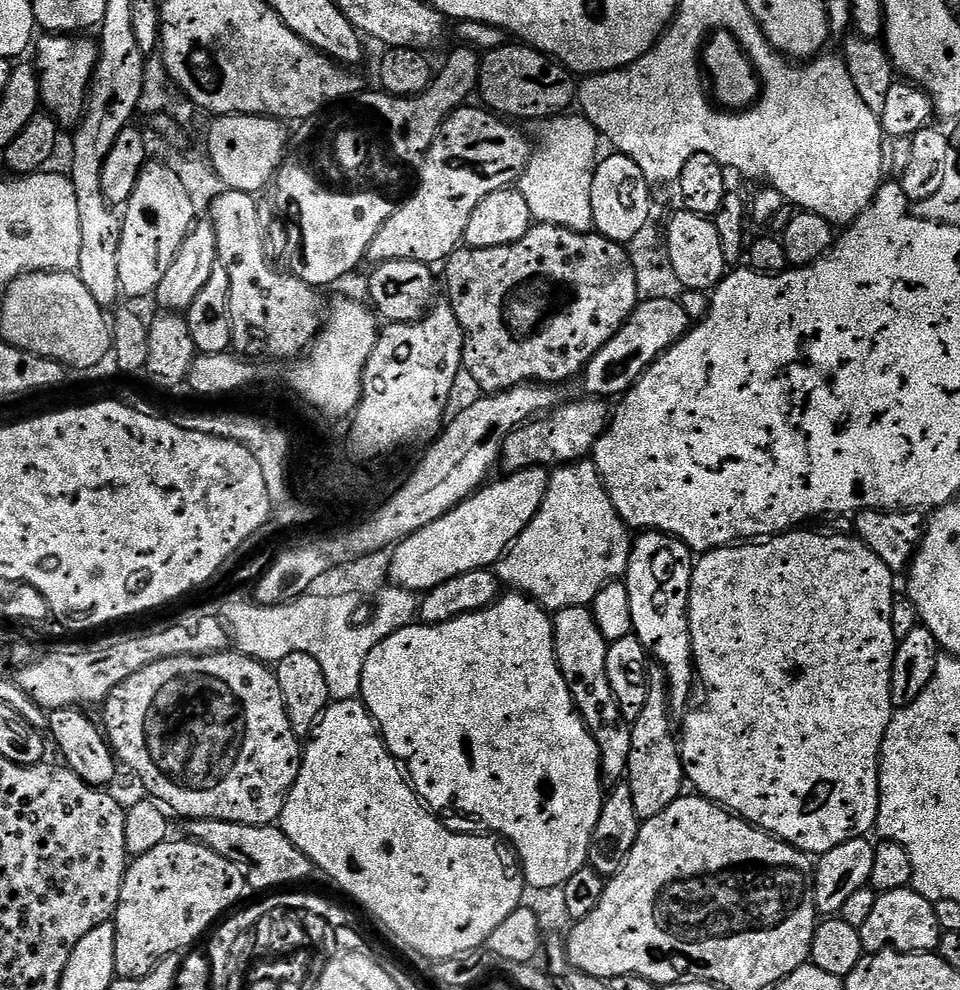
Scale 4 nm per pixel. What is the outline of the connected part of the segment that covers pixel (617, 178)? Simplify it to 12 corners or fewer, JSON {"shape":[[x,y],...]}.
{"shape":[[638,162],[597,163],[590,190],[595,231],[627,245],[652,219]]}

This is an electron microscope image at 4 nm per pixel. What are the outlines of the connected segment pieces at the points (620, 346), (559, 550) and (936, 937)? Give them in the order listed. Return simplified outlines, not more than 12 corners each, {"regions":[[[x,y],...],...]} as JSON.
{"regions":[[[641,299],[582,373],[627,392],[689,327],[679,300]],[[601,469],[549,475],[498,565],[549,613],[627,573],[628,525]],[[911,886],[879,893],[860,927],[868,954],[935,953],[935,903]]]}

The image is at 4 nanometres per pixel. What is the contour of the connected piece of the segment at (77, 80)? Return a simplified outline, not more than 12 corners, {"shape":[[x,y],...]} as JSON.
{"shape":[[84,34],[34,48],[43,107],[79,124],[100,50]]}

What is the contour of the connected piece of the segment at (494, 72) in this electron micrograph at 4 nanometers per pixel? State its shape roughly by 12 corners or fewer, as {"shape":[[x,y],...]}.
{"shape":[[523,42],[480,61],[478,96],[513,121],[569,111],[578,80]]}

